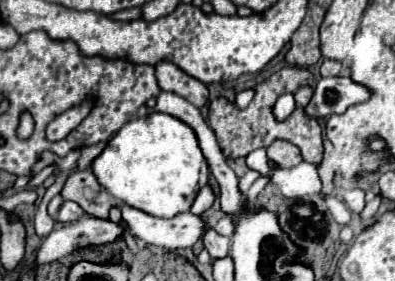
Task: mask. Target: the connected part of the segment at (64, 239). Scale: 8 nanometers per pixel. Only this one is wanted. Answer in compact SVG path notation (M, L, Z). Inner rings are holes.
M83 215L79 221L65 225L61 229L55 229L43 239L35 265L53 263L87 245L117 241L119 237L123 237L125 231L129 229L127 225L123 225L123 221L115 223L111 219L97 219L91 215Z

